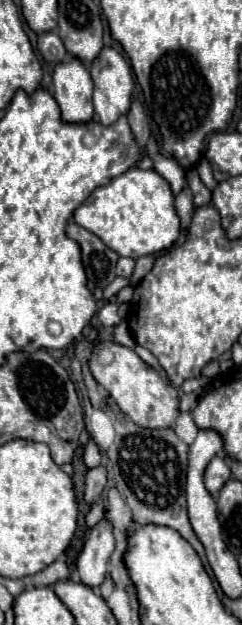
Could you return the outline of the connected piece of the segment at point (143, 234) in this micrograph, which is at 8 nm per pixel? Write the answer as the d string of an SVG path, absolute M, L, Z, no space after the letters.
M129 168L109 186L97 188L73 214L73 220L99 236L121 256L141 258L169 248L179 238L179 214L169 182L155 170Z

